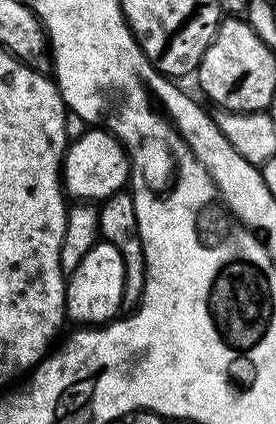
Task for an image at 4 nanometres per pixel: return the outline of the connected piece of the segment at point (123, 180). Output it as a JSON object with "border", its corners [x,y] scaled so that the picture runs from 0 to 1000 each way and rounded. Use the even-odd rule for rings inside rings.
{"border":[[[326,300],[257,330],[225,373],[225,441],[283,479],[366,479],[388,465],[446,453],[471,425],[471,373],[457,351],[380,300]]]}

